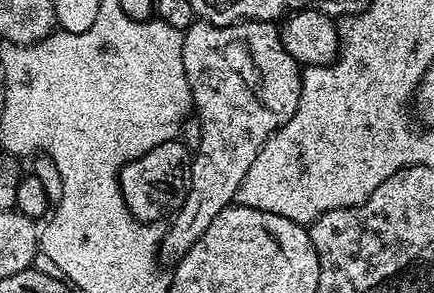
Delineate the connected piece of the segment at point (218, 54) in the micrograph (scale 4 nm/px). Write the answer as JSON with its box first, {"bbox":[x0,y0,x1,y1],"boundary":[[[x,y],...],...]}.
{"bbox":[159,20,302,264],"boundary":[[[196,20],[192,22],[188,29],[183,31],[183,35],[182,65],[185,68],[186,80],[192,93],[194,114],[200,124],[200,145],[195,147],[194,157],[190,162],[188,195],[183,204],[180,205],[180,209],[175,211],[173,218],[176,219],[173,220],[172,227],[170,225],[167,227],[164,233],[164,240],[160,245],[159,255],[163,258],[163,261],[165,258],[169,264],[179,262],[181,256],[198,240],[198,236],[202,236],[202,232],[206,232],[206,228],[210,228],[210,220],[214,220],[214,216],[218,216],[218,212],[222,212],[228,206],[233,205],[238,188],[242,184],[242,180],[246,180],[246,172],[250,172],[250,164],[254,164],[254,156],[258,156],[258,152],[264,146],[264,141],[274,131],[284,126],[290,120],[290,116],[294,116],[294,112],[298,108],[298,100],[300,99],[300,76],[302,73],[302,66],[283,47],[279,29],[268,20],[245,20],[242,22],[233,22],[228,26],[211,26],[208,22]]]}

